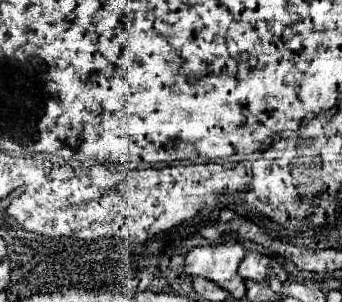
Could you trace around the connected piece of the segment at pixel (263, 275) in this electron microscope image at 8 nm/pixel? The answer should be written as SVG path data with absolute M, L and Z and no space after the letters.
M248 252L246 258L242 260L238 274L244 280L256 280L256 282L264 282L268 280L268 270L270 270L270 258L258 252Z

